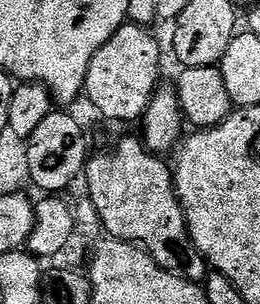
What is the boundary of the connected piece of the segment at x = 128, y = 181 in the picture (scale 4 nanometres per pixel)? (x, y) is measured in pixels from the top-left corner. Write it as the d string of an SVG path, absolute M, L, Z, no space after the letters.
M141 139L122 140L115 148L102 152L99 156L91 155L86 165L84 181L86 192L90 195L90 204L98 215L100 223L106 227L111 241L137 244L158 263L158 267L176 278L202 282L206 279L208 265L204 257L196 250L186 225L186 215L178 200L174 188L174 174L171 165L165 164L161 155L155 154L146 147Z

